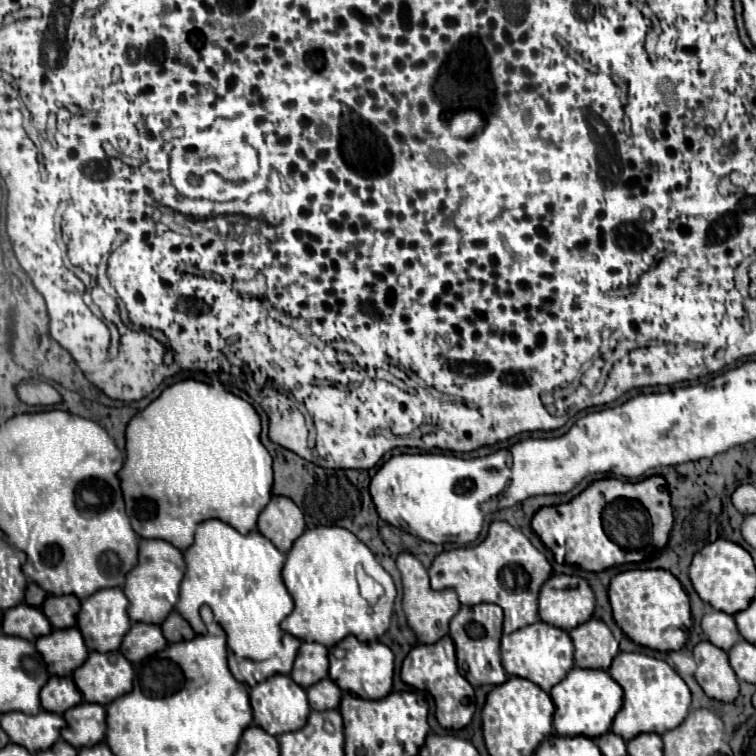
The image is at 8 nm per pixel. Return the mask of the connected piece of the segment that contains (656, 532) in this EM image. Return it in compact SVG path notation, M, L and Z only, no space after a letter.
M654 475L638 483L618 479L594 481L570 503L542 507L532 519L532 529L542 537L558 563L578 565L584 571L604 571L614 565L652 557L668 543L672 523L674 517L666 481Z

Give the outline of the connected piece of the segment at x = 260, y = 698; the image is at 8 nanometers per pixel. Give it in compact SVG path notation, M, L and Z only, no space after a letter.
M272 675L266 681L252 687L250 689L250 703L254 709L254 725L262 727L270 735L298 731L300 727L304 727L306 717L310 713L306 691L300 685L292 683L292 679L288 675Z

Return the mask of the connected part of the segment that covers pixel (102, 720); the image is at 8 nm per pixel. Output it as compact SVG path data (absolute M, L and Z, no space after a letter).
M78 703L76 707L68 709L64 713L66 727L62 731L62 737L72 747L92 747L96 743L104 741L106 733L106 711L104 707L96 703Z

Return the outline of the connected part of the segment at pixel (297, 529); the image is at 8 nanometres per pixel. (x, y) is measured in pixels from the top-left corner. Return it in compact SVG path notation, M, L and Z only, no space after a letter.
M274 495L258 517L258 531L268 535L268 539L280 547L280 551L288 553L292 543L304 531L304 515L292 499Z

